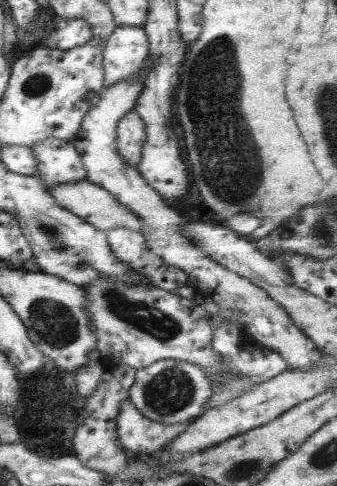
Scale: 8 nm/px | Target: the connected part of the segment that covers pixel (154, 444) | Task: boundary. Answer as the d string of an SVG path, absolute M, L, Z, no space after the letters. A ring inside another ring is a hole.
M125 400L122 401L116 418L118 442L130 455L139 455L141 452L151 454L164 448L192 422L194 419L180 425L166 425L150 421L131 404L130 400Z

